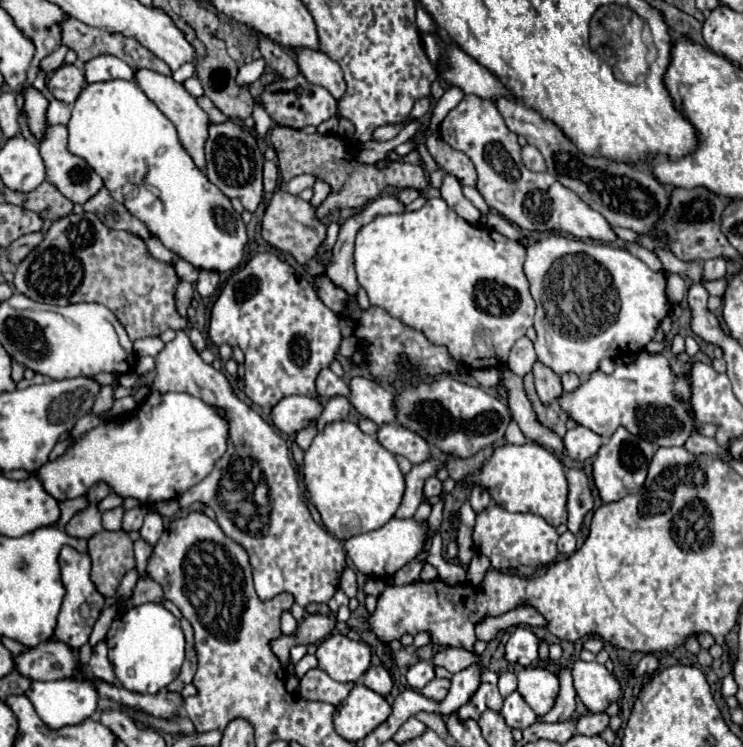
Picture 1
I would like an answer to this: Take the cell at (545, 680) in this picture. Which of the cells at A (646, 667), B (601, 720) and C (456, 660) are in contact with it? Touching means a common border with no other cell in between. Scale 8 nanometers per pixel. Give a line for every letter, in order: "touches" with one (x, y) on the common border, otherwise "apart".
A: apart
B: apart
C: apart

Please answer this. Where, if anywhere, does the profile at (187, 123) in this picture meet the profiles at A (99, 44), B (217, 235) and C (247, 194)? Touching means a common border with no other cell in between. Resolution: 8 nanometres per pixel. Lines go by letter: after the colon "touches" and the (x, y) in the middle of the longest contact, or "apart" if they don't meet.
A: touches (153, 70)
B: touches (169, 120)
C: touches (204, 144)

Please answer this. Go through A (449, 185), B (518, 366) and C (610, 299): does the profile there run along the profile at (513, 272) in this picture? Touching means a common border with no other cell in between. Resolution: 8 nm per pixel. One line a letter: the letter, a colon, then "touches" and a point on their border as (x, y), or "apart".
A: touches (459, 214)
B: touches (512, 346)
C: touches (529, 287)

